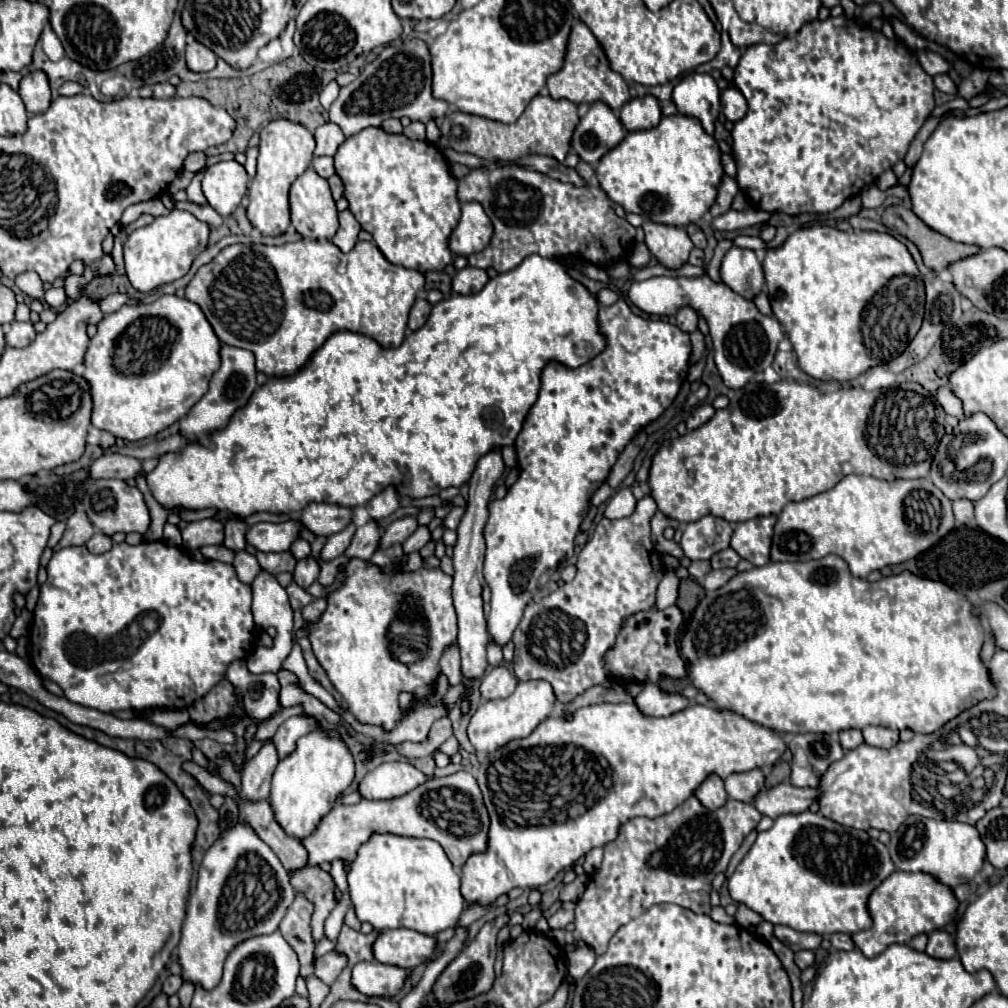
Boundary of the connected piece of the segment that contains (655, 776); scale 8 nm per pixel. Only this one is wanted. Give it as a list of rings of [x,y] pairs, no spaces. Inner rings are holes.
[[[623,702],[623,704],[593,704],[593,706],[583,706],[579,710],[575,710],[571,714],[571,718],[565,716],[549,716],[545,718],[527,738],[521,740],[513,740],[507,742],[505,746],[501,746],[495,752],[483,754],[481,756],[481,766],[477,772],[477,782],[479,788],[483,792],[485,798],[485,806],[489,810],[491,816],[491,830],[489,830],[489,850],[483,854],[473,854],[461,872],[461,894],[465,894],[465,900],[471,902],[481,902],[485,906],[489,906],[495,898],[499,898],[501,894],[507,894],[511,888],[529,884],[529,888],[537,888],[547,884],[549,880],[553,880],[561,870],[565,870],[567,866],[573,866],[583,854],[587,854],[591,848],[595,846],[605,846],[607,842],[615,840],[619,834],[619,826],[635,816],[647,816],[647,818],[655,818],[661,814],[671,812],[675,806],[679,806],[681,802],[685,802],[685,798],[689,798],[695,788],[709,776],[709,772],[719,774],[721,778],[727,778],[733,772],[747,772],[753,768],[763,768],[763,766],[773,766],[781,754],[785,752],[785,742],[783,738],[779,738],[773,730],[759,726],[747,718],[743,718],[741,714],[735,714],[731,710],[717,710],[713,706],[701,706],[701,704],[691,704],[685,710],[671,714],[667,718],[645,718],[645,714],[641,714],[637,710],[635,702]]]

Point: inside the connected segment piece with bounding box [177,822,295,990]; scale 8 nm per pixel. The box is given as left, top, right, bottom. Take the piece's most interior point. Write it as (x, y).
(242, 891)

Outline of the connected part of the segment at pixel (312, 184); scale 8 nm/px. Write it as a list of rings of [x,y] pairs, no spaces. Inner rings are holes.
[[[307,168],[291,186],[291,224],[301,236],[313,240],[331,240],[331,236],[339,228],[337,208],[329,184],[313,168]]]

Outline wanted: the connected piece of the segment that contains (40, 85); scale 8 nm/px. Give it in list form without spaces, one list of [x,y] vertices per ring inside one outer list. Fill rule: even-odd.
[[[29,72],[21,80],[21,98],[29,114],[41,114],[51,104],[51,90],[45,72]]]

